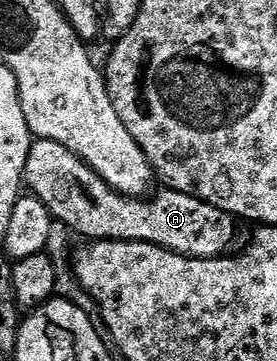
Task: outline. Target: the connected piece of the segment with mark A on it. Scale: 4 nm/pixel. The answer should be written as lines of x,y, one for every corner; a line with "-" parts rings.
38,139
31,144
24,181
29,192
46,204
55,221
62,221
71,234
78,236
79,233
86,237
82,239
91,242
152,243
176,255
216,259
227,256
238,237
239,222
231,213
220,211
220,207
212,207
192,195
165,187
159,188
159,193
155,192
149,199
125,197
104,183
88,163
55,141

